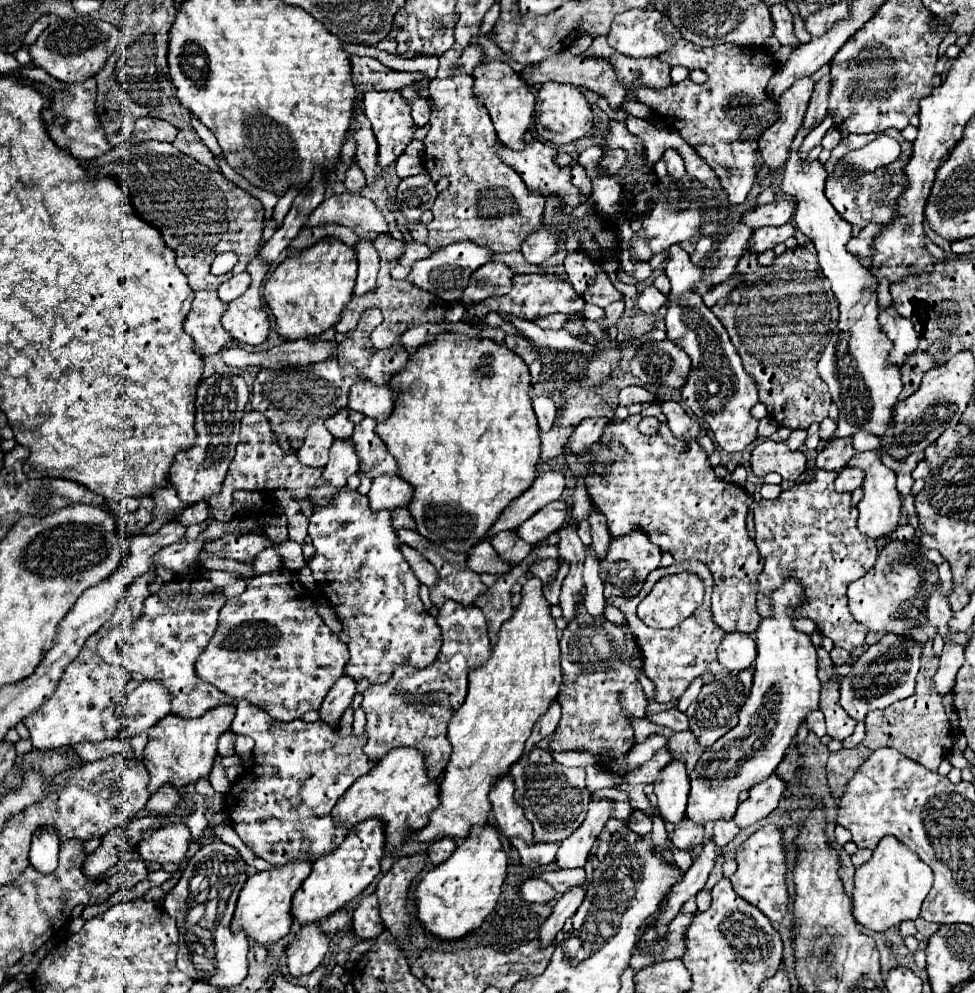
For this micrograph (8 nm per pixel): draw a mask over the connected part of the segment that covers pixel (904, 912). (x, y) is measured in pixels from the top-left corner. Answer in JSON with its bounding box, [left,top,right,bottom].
[853,837,933,931]

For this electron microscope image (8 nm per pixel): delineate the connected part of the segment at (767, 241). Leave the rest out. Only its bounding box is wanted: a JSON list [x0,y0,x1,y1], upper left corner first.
[747,223,793,253]

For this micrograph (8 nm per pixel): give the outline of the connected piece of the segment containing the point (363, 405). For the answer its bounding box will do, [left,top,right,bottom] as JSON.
[347,381,395,423]

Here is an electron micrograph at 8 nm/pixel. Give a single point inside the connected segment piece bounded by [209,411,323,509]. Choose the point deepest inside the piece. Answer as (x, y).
(259, 464)

